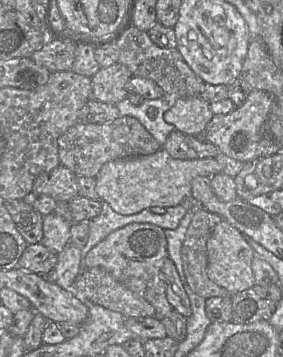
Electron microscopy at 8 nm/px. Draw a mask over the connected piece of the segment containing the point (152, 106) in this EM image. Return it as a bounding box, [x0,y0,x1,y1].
[116,93,180,147]

